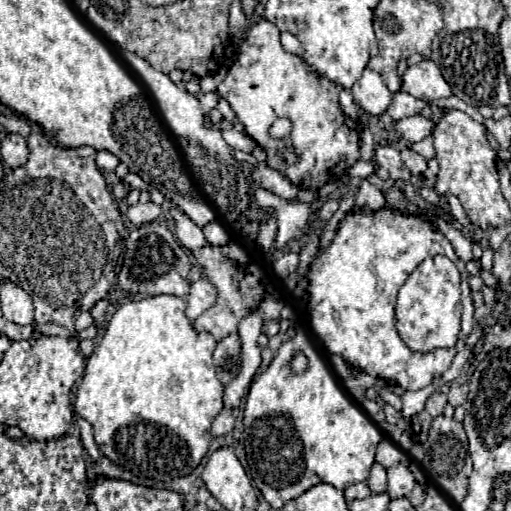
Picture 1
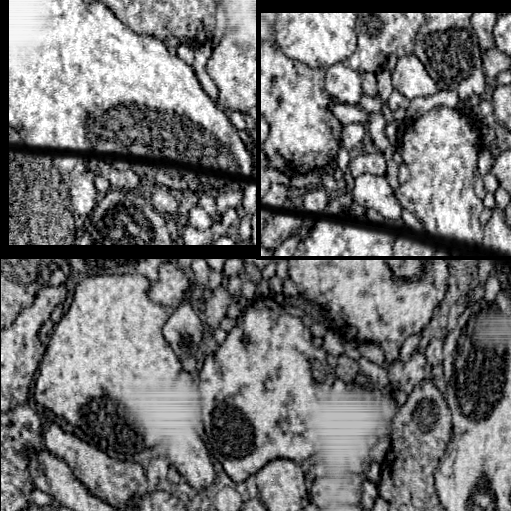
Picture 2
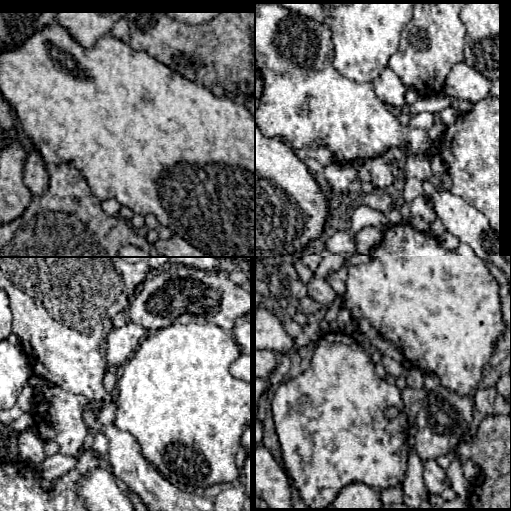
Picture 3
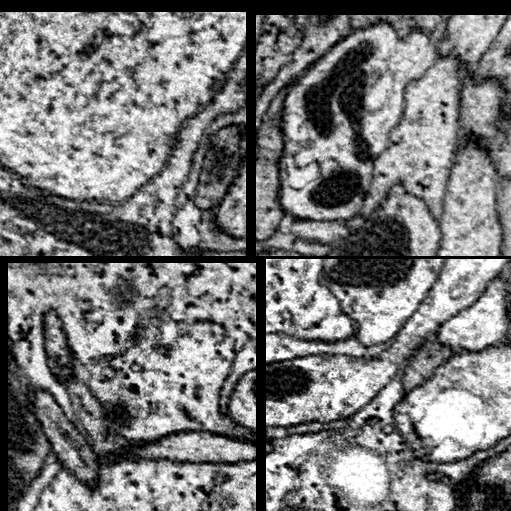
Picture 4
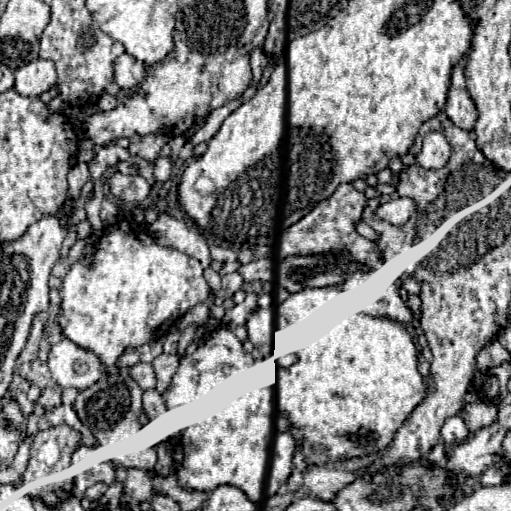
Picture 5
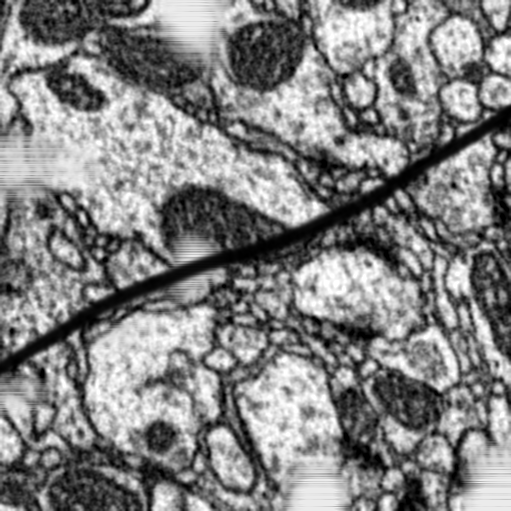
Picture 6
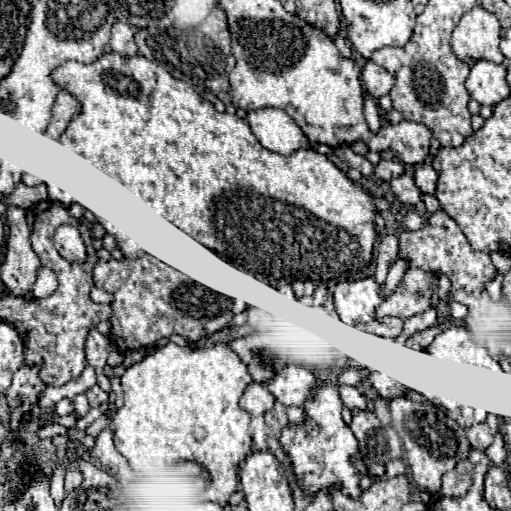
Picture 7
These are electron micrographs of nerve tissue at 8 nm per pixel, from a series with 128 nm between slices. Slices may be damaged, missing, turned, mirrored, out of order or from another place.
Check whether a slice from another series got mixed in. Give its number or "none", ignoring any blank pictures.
4

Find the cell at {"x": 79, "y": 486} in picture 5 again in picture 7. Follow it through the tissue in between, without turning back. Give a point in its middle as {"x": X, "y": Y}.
{"x": 457, "y": 483}

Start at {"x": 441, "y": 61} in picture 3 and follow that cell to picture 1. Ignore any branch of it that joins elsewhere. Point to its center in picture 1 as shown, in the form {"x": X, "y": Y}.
{"x": 404, "y": 25}

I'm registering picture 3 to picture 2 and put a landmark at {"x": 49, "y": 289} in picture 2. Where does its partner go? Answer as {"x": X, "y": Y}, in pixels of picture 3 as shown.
{"x": 112, "y": 341}

